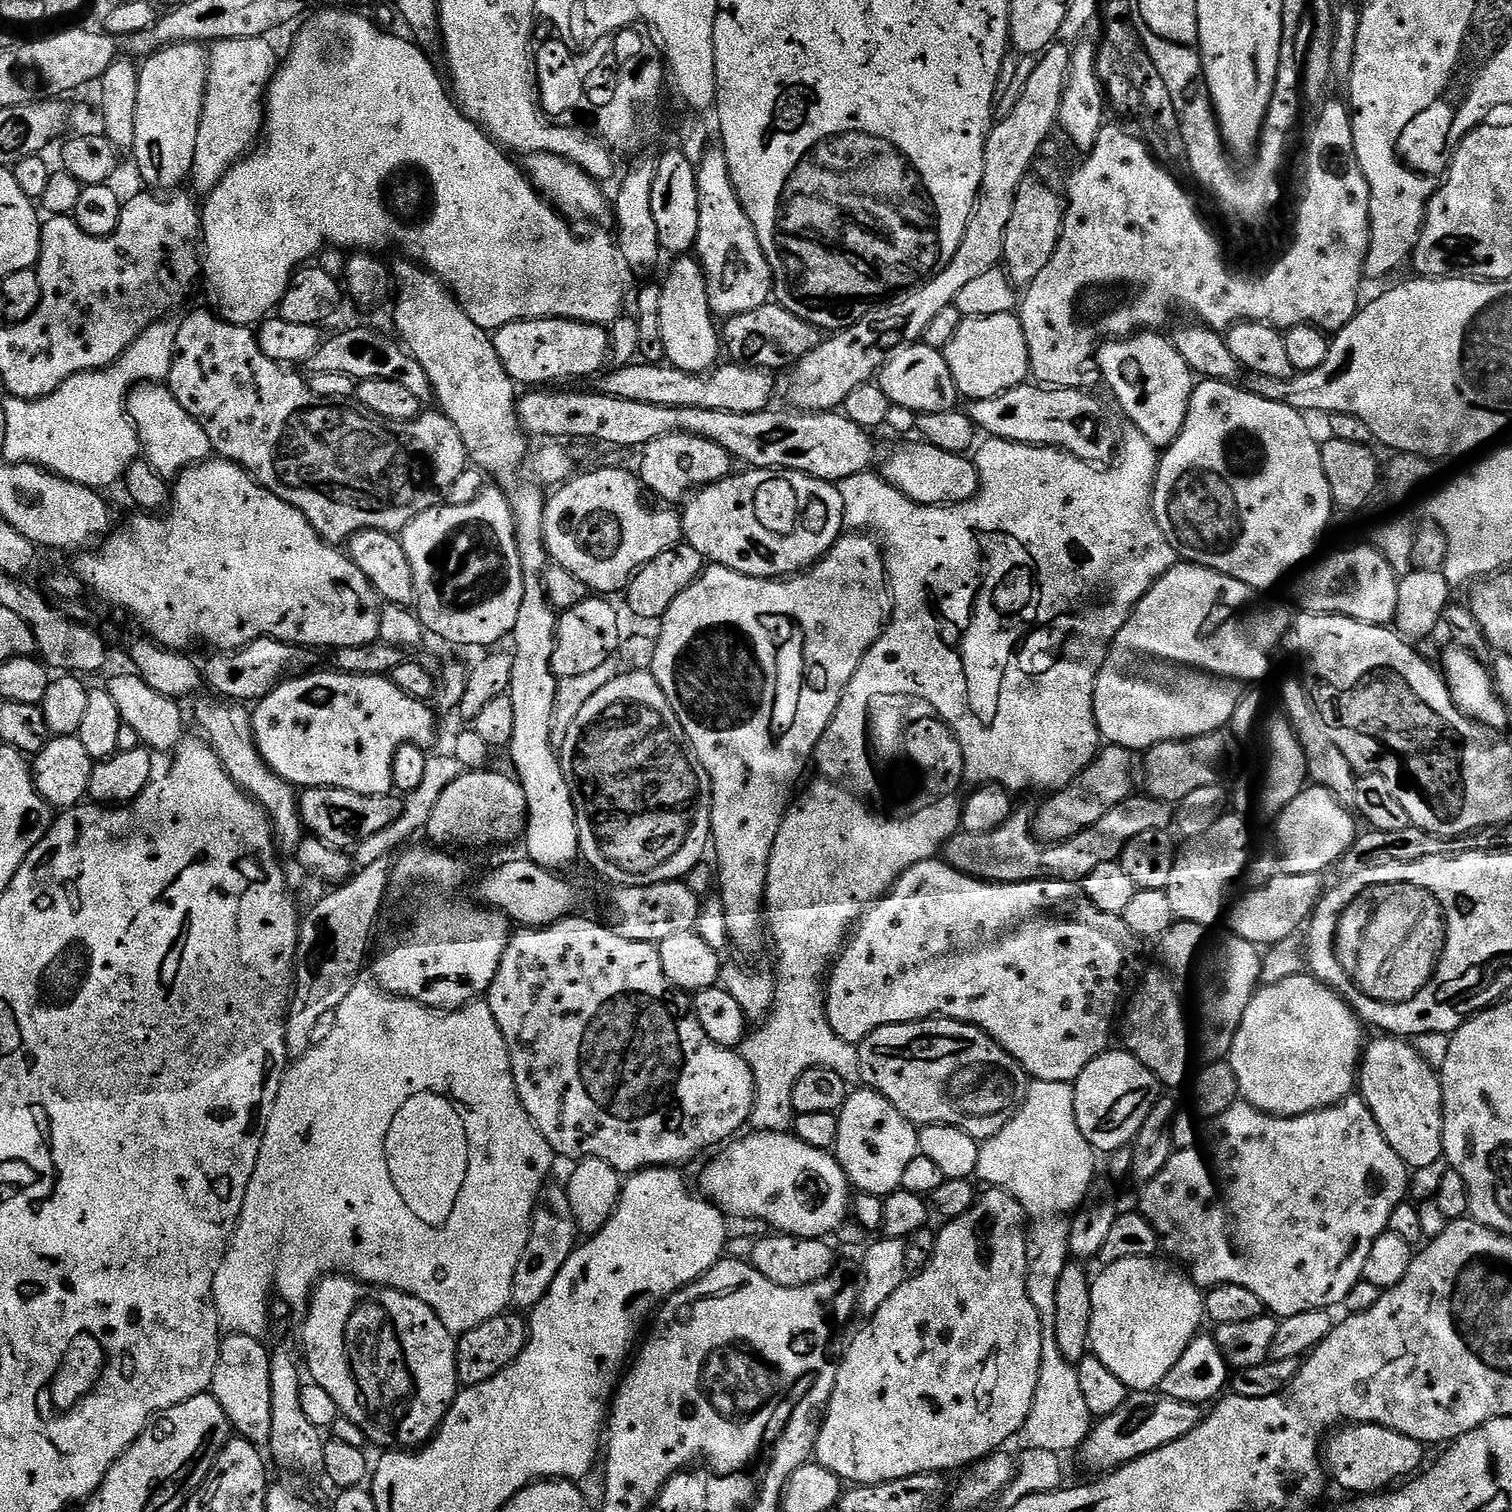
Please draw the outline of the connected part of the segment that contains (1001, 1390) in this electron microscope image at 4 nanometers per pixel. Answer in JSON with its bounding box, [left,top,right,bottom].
[814,1187,1042,1486]

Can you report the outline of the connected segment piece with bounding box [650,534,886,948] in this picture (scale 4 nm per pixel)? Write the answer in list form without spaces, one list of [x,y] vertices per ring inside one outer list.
[[[844,534],[836,541],[836,545],[824,555],[817,564],[813,564],[806,572],[779,580],[763,580],[746,574],[738,574],[729,568],[719,566],[705,567],[700,577],[694,581],[666,610],[659,621],[660,636],[655,637],[656,649],[654,662],[650,669],[658,686],[662,686],[662,694],[670,702],[674,714],[678,714],[678,722],[682,722],[682,730],[686,730],[686,738],[700,759],[701,766],[712,783],[712,834],[711,847],[716,848],[718,865],[718,898],[724,907],[728,939],[733,945],[748,948],[756,944],[762,936],[762,909],[764,908],[764,886],[768,882],[768,859],[774,846],[774,838],[778,838],[778,830],[782,826],[784,816],[797,791],[796,783],[804,776],[804,767],[809,767],[816,746],[824,737],[824,731],[830,726],[834,714],[840,705],[842,694],[858,670],[868,647],[876,641],[884,630],[886,623],[886,577],[884,574],[884,553],[877,541],[868,534]]]

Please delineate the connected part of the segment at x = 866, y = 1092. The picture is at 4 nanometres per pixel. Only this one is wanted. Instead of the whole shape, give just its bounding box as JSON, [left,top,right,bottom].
[834,1086,920,1196]

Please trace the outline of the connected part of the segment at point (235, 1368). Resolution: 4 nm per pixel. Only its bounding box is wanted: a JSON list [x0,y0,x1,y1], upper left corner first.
[210,1334,270,1446]

